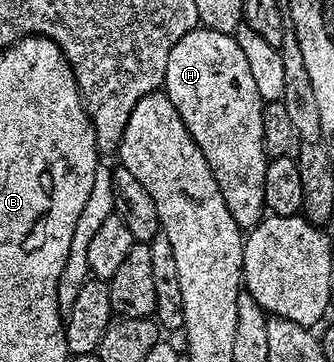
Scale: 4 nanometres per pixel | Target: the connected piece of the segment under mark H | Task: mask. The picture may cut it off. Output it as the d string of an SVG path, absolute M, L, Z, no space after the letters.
M201 26L184 34L168 54L164 91L204 154L228 214L239 228L255 228L264 219L264 174L268 163L262 145L264 103L233 35Z

